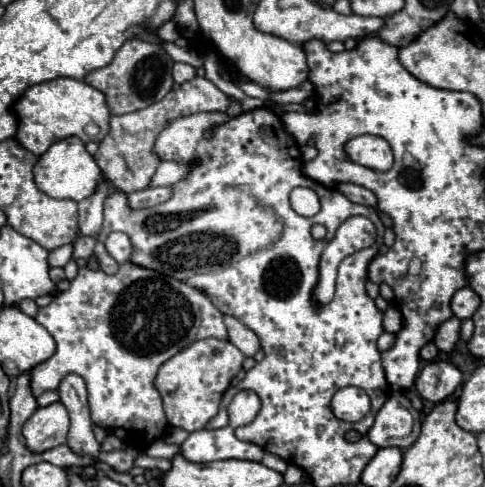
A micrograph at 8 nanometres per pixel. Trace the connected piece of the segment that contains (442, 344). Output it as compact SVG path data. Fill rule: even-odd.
M453 316L453 318L449 318L447 322L443 322L443 324L437 328L437 334L435 334L433 342L435 342L435 346L437 346L441 352L445 352L445 354L453 352L455 344L459 342L459 326L461 326L461 320Z

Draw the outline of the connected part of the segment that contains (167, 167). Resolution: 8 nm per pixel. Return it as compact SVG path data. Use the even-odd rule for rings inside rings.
M161 162L159 170L151 178L151 186L171 186L181 178L185 178L187 172L189 172L189 166L175 164L175 162Z

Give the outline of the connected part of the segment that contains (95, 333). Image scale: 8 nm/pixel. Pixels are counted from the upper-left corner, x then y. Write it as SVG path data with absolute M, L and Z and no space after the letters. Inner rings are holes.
M117 234L117 260L119 260L119 272L115 276L105 274L103 270L91 270L89 266L79 268L79 274L71 282L69 290L61 292L59 296L53 298L53 302L45 308L39 308L35 320L49 330L49 334L57 342L57 350L51 358L45 362L37 364L31 370L31 390L35 396L39 396L45 390L57 390L59 378L63 378L69 372L75 372L83 376L87 390L89 390L89 408L91 408L91 420L105 430L113 430L117 438L121 438L125 444L143 450L147 444L153 440L161 438L167 420L165 412L161 406L161 396L153 388L153 378L157 374L157 368L175 356L181 348L189 346L191 342L205 338L205 336L215 336L227 340L227 328L223 322L213 314L207 312L217 312L211 308L201 308L201 306L213 306L213 302L197 288L179 282L175 278L163 278L155 270L147 270L143 266L137 266L131 262L131 240L127 234ZM209 316L209 328L207 334L203 332L203 318Z

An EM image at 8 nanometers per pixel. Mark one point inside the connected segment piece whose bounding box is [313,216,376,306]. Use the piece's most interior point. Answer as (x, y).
(356, 233)

